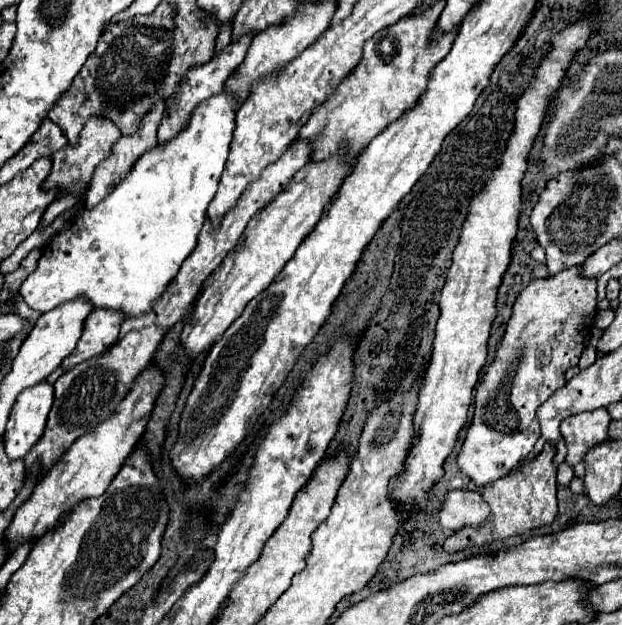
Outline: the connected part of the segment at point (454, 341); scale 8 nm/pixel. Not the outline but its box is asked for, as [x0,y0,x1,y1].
[389,17,595,517]

